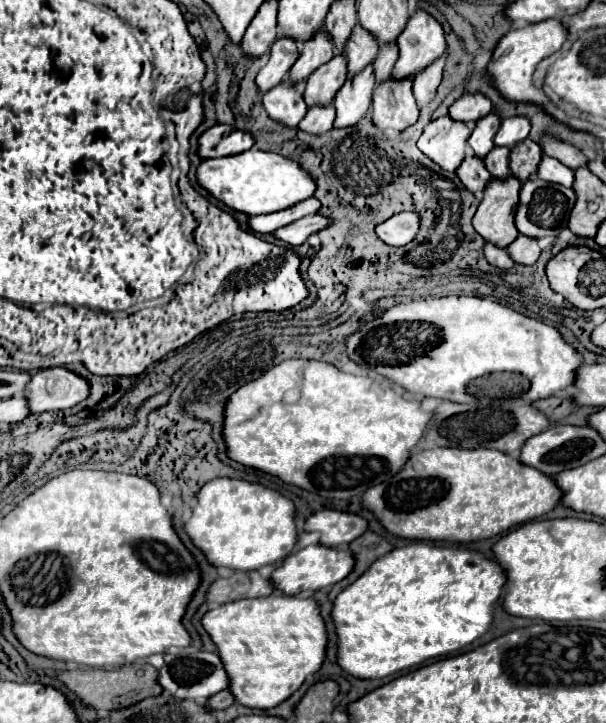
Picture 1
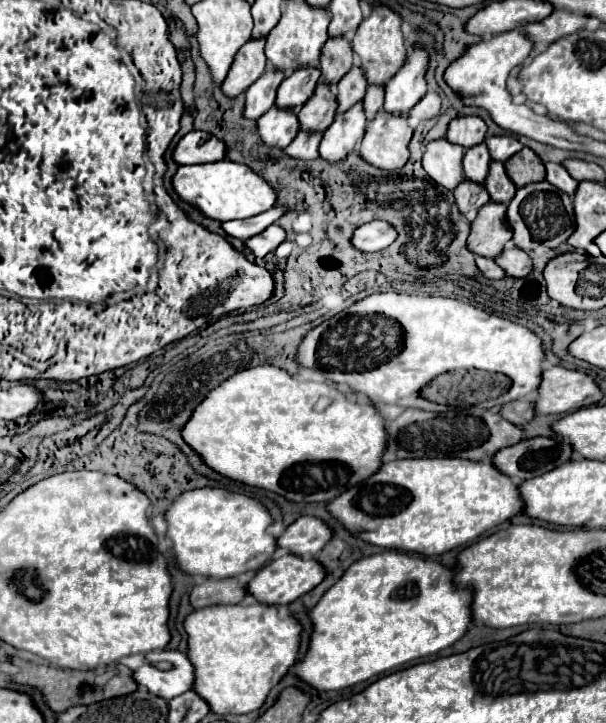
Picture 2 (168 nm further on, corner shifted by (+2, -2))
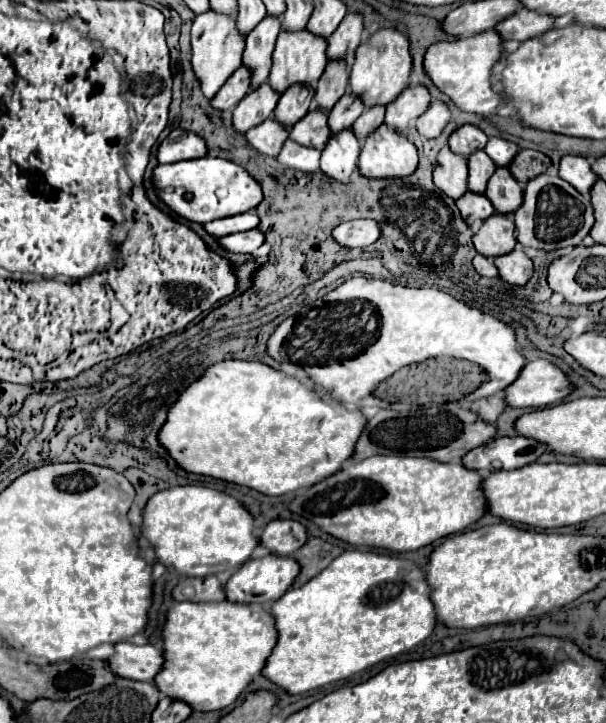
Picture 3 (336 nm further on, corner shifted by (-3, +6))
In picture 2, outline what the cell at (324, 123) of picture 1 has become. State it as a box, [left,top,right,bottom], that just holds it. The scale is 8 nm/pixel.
[284,131,322,161]

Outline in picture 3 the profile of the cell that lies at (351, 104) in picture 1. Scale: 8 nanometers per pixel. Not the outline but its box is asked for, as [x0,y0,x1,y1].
[321,129,359,183]

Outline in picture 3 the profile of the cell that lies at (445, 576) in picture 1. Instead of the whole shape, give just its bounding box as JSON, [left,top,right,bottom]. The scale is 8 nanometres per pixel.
[261,549,437,695]

